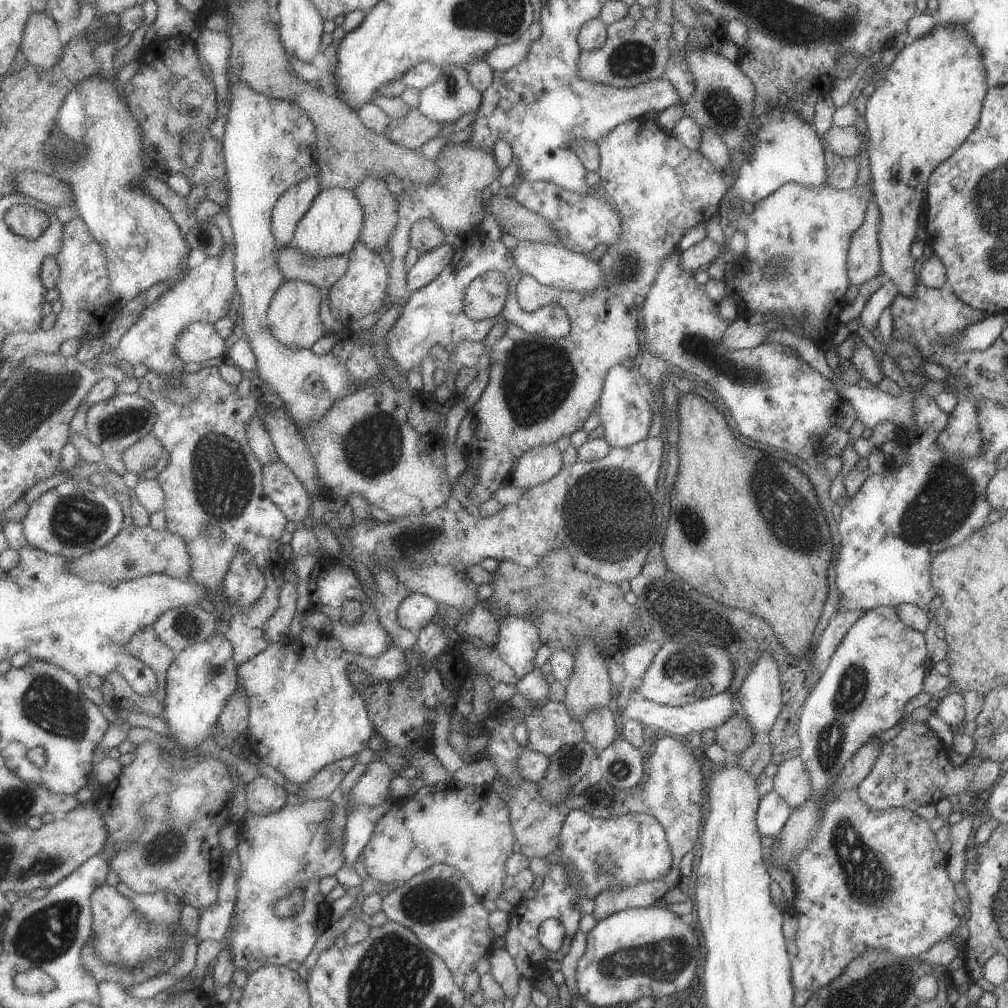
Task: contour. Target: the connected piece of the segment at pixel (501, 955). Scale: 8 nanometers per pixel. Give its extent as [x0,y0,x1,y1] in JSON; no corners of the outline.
[488,947,520,998]

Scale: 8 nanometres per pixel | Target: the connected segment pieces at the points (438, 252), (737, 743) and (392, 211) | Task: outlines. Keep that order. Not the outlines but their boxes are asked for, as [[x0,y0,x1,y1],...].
[[408,243,455,292],[713,711,754,756],[355,176,399,254]]

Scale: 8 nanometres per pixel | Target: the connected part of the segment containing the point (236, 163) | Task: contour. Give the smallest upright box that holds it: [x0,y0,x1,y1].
[223,71,362,427]

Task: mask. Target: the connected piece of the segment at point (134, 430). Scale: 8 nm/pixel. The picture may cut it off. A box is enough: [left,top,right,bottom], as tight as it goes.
[85,393,158,475]

